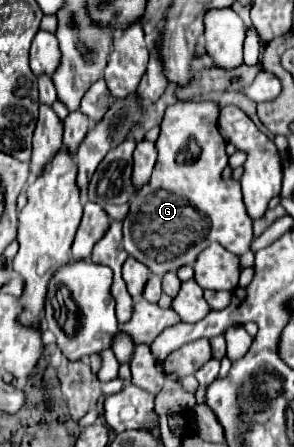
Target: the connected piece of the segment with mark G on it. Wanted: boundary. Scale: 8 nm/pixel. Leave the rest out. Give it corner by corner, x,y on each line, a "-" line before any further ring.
177,101
165,111
163,123
161,123
161,135
157,139
157,163
153,169
153,175
147,185
139,189
139,193
133,197
129,205
129,213
125,217
125,237
123,247
125,251
137,259
139,263
147,265
151,273
163,277
169,271
177,271
183,265
193,265
197,255
209,247
211,243
223,245
227,251
239,255
243,267
253,267
253,253
251,253
251,241
253,241
253,221
247,217
247,211
243,209
243,197
241,197
241,183
223,183
223,169
227,167
241,167
245,163
245,151
235,151
231,157
225,153
225,139
221,137
217,129
217,117
219,109
213,101
203,103
181,103

